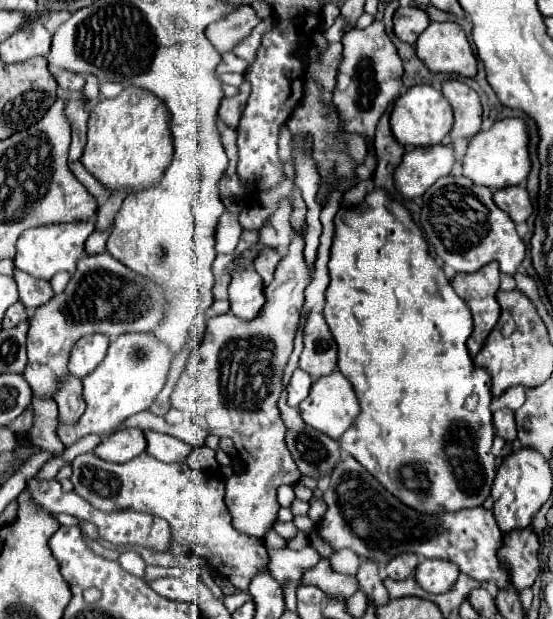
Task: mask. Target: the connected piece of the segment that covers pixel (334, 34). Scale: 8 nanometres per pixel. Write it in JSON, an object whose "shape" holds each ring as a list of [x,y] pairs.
{"shape":[[[339,16],[339,20],[333,22],[333,28],[323,32],[323,38],[327,40],[327,44],[333,44],[333,42],[341,42],[341,36],[343,36],[343,26],[345,26],[345,20]]]}

